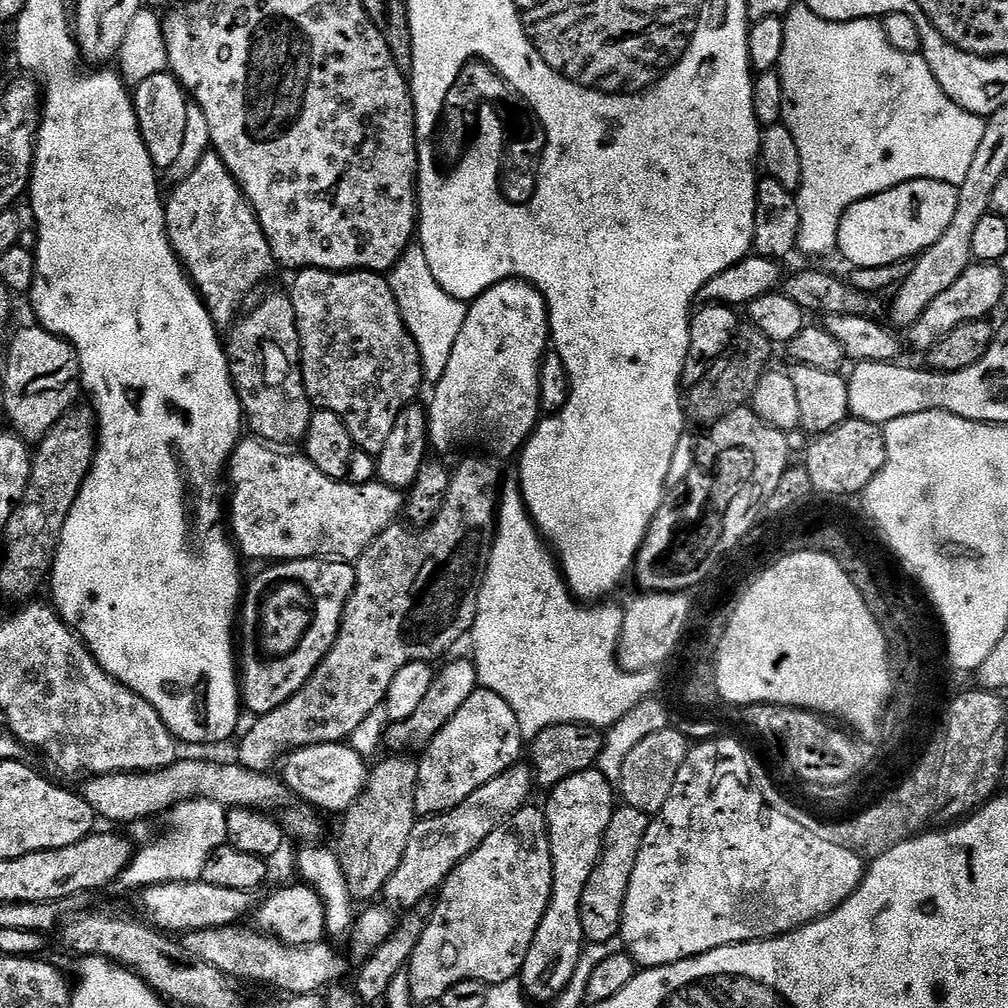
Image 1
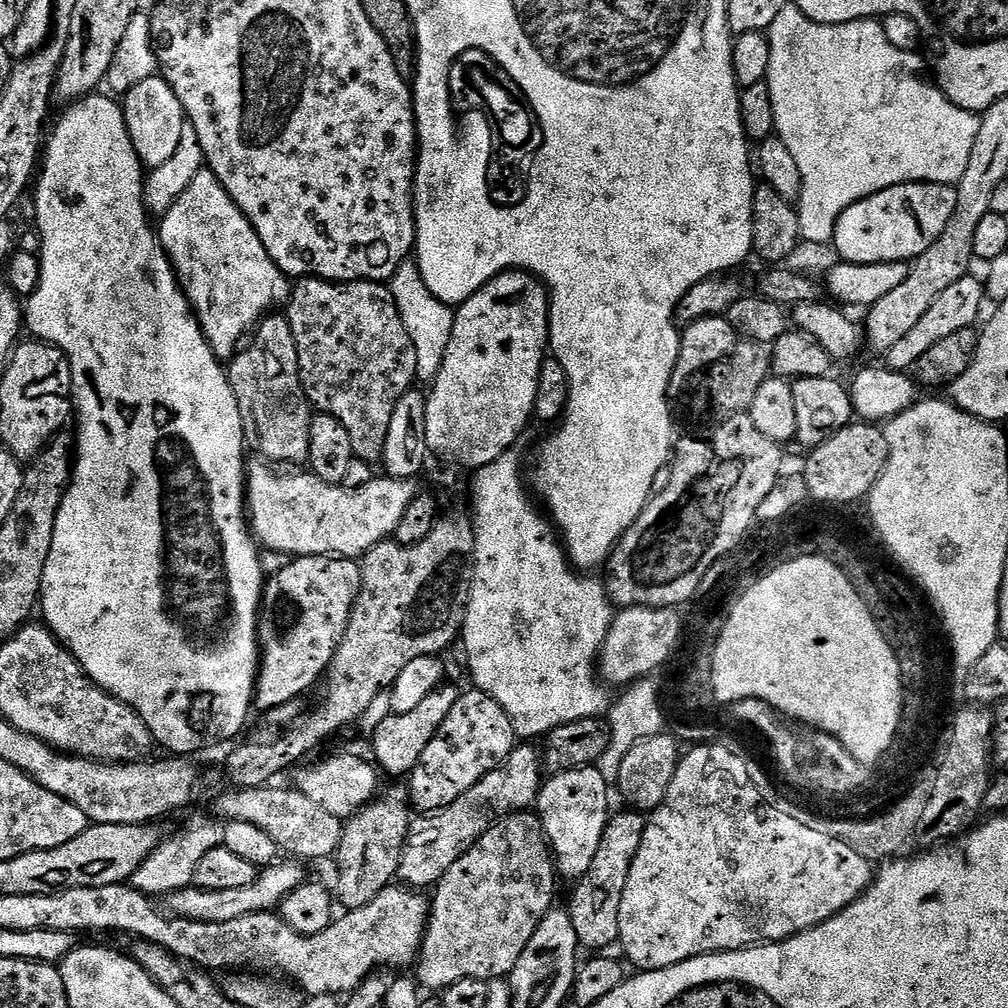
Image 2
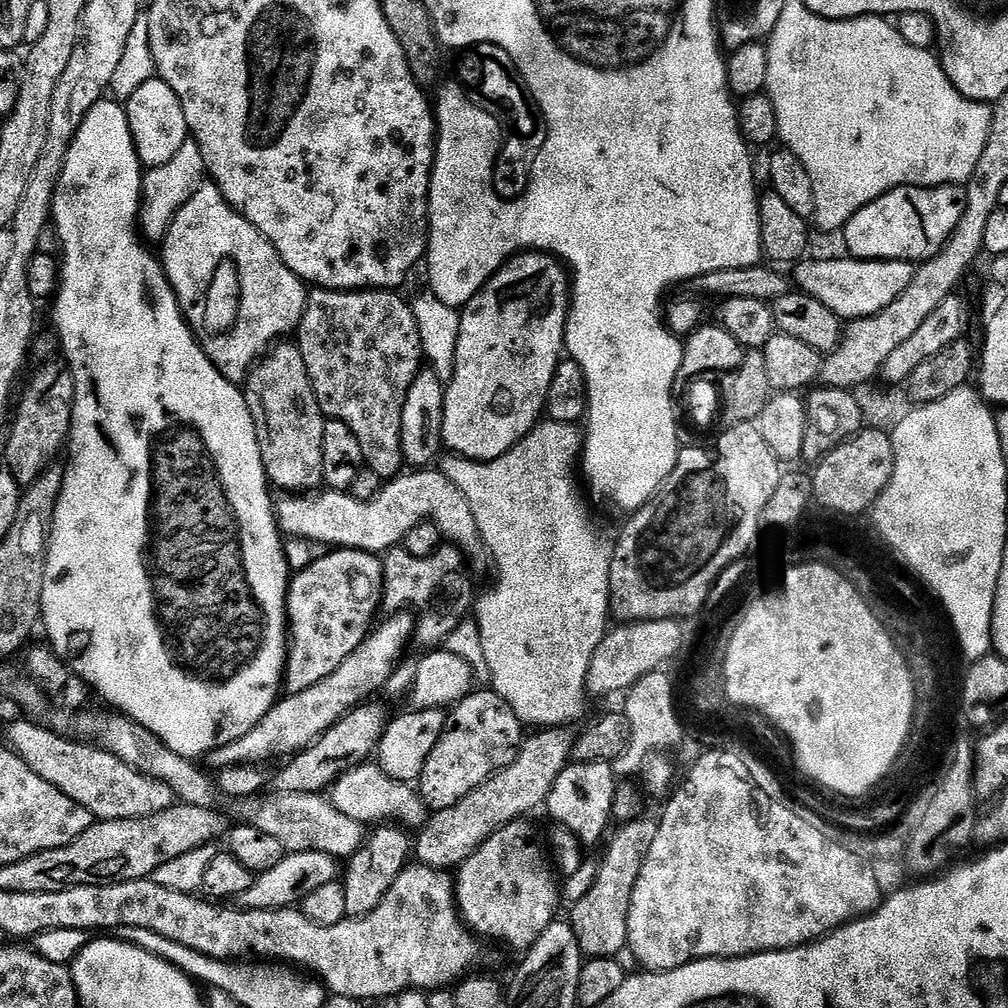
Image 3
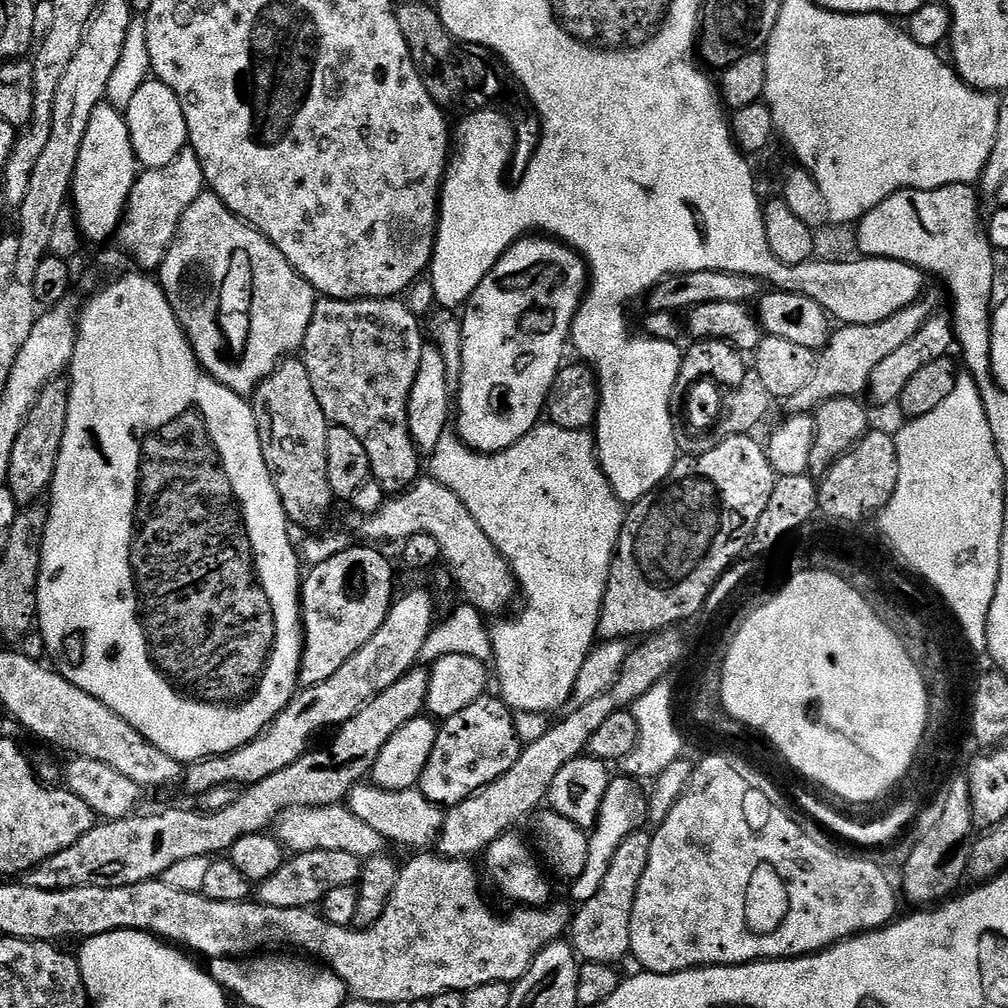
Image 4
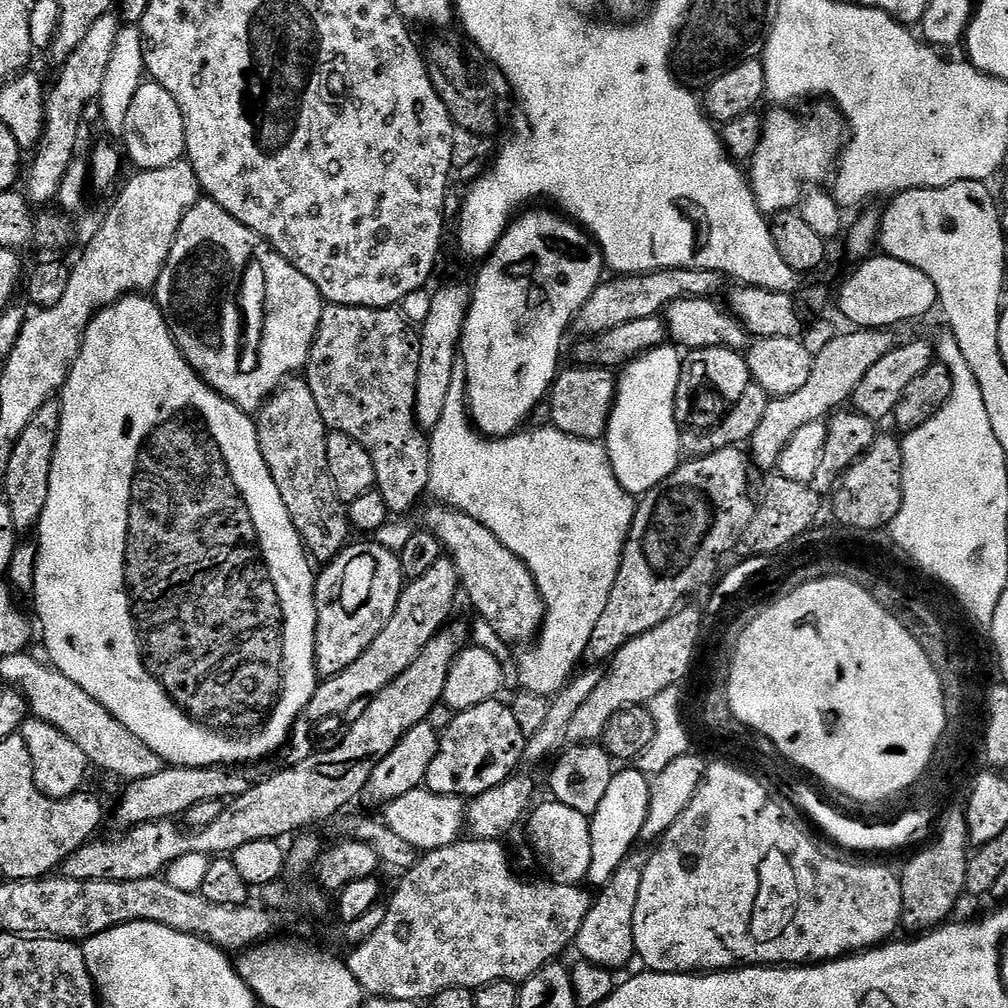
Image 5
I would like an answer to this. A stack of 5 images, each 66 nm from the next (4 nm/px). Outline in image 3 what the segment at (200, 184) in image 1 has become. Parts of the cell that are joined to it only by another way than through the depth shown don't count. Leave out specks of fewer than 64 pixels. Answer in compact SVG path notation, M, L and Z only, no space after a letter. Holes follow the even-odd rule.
M214 182L201 184L190 202L178 210L162 247L164 273L168 275L184 318L210 362L228 380L243 381L277 341L287 337L284 336L287 332L295 333L299 329L304 308L308 305L309 289L305 281L286 267L272 243L229 204Z

